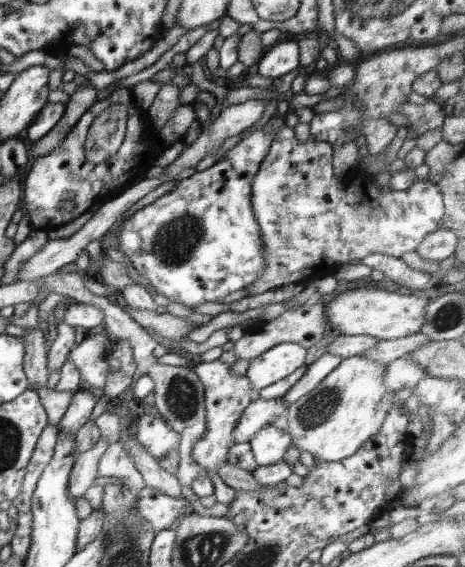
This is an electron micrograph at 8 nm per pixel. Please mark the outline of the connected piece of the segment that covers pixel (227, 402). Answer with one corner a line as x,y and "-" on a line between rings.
223,361
194,362
194,372
200,377
204,385
204,406
206,407
206,433
195,443
193,447
193,461
201,468
197,479
193,481
191,489
199,498
214,495
215,489
211,479
207,476
208,471
216,471
227,461
228,451
233,446
233,430
239,422
239,417
247,406
255,401
259,395
252,388
250,379
246,375
233,373
230,365

